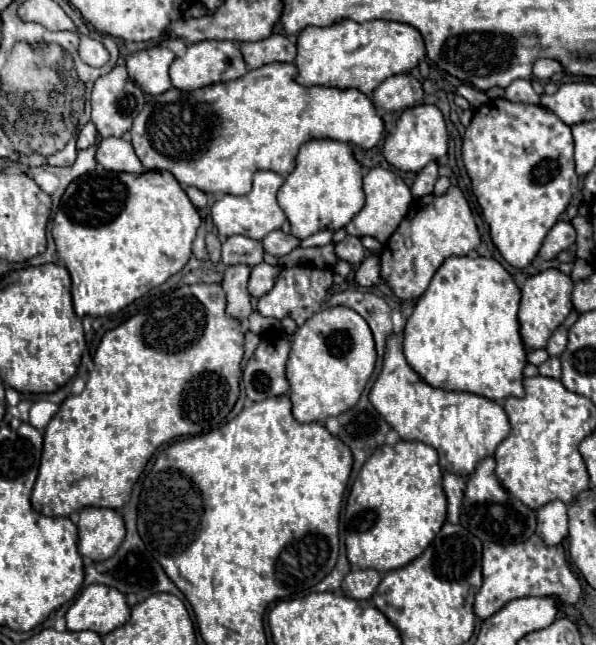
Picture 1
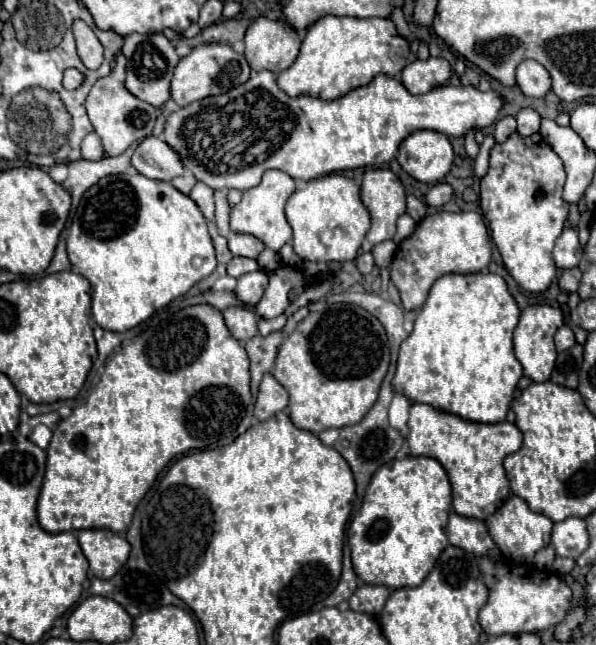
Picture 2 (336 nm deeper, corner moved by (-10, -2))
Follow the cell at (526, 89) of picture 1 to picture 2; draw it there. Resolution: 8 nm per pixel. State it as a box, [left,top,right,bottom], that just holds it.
[517,108,541,138]

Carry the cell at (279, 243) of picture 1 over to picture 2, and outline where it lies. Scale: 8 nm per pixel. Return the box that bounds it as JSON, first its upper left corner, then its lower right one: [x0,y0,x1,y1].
[227,232,265,258]

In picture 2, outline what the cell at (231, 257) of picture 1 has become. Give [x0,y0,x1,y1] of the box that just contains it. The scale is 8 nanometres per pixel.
[227,258,259,278]

